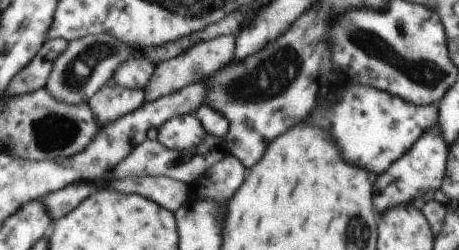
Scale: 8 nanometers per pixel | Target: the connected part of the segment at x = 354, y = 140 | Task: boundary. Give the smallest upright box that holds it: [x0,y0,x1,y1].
[310,85,438,173]

